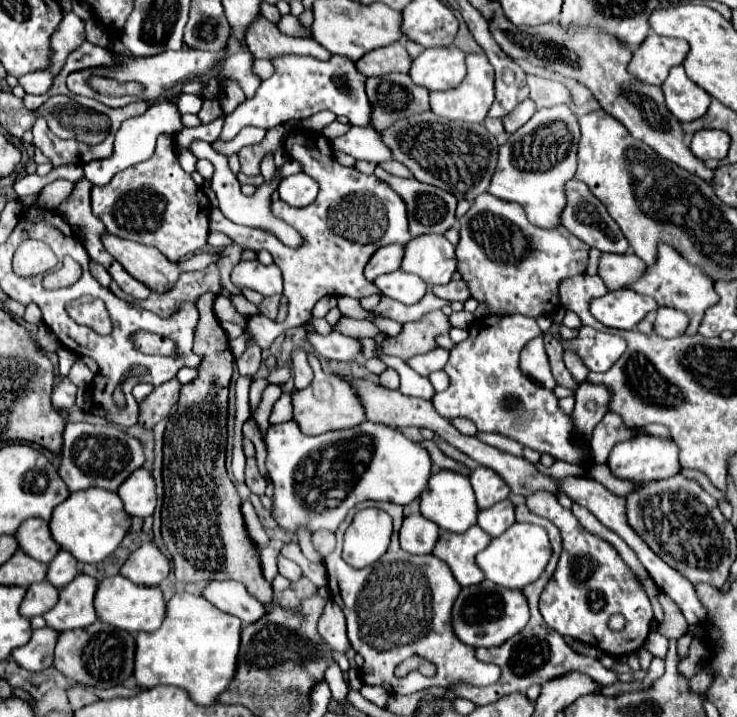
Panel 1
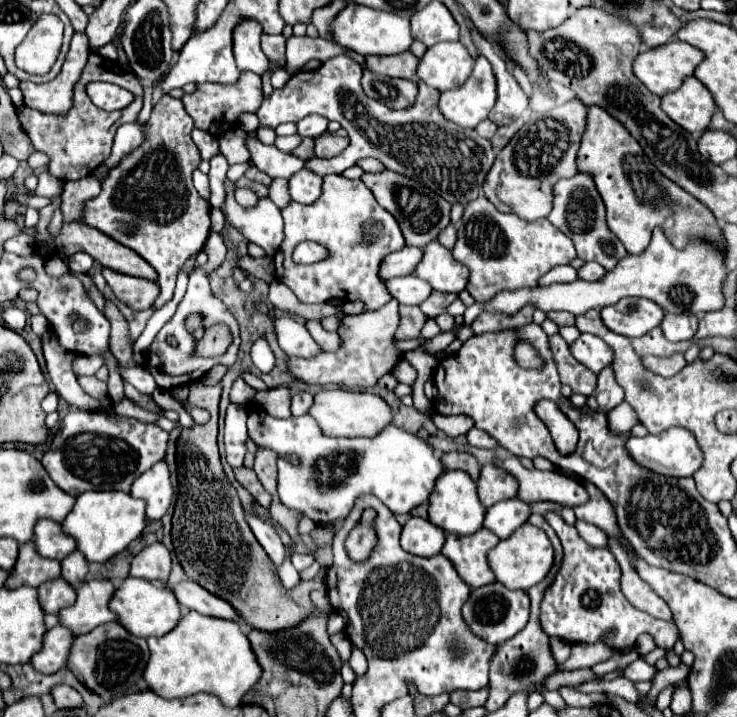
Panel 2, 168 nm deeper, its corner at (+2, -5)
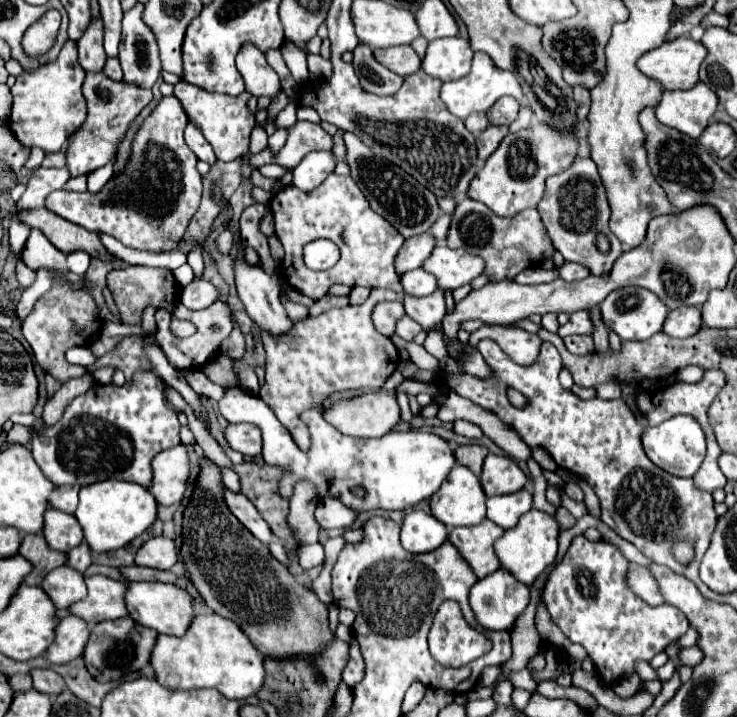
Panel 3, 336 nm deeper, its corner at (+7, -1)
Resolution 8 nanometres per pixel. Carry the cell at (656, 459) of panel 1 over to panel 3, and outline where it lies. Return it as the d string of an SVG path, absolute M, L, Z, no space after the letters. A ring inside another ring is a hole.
M674 416L660 426L646 428L642 434L642 446L646 456L662 470L676 474L680 478L690 478L696 474L700 468L704 456L706 456L706 442L704 442L704 432L700 424L692 416Z

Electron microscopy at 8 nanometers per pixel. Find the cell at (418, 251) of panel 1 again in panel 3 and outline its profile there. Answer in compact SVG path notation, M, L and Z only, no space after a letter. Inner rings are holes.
M438 244L424 260L422 268L436 276L438 288L456 290L468 284L472 278L480 276L484 270L484 262L464 250L452 250Z

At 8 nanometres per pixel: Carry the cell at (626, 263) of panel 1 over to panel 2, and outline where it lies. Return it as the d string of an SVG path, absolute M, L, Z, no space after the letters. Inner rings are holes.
M587 262L587 264L583 264L583 268L577 270L577 276L581 280L591 280L591 282L601 280L605 276L605 268L601 268L601 264L597 264L597 262Z

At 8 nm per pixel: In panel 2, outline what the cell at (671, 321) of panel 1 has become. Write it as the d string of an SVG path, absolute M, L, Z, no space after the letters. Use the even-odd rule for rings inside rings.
M667 314L663 318L661 330L665 334L667 340L671 342L681 342L681 340L691 340L697 332L697 316L689 316L689 314Z

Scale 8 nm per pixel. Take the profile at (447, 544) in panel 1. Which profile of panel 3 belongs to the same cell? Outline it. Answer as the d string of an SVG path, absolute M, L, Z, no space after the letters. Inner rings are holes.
M488 518L472 528L452 528L448 542L456 546L462 558L470 564L476 578L484 578L500 568L494 554L494 542L504 534L504 530L492 524Z

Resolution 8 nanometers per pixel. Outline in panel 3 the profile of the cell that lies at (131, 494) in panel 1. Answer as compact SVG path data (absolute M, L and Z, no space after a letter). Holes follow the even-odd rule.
M180 444L160 452L152 460L152 480L148 492L154 496L158 506L178 504L190 482L190 468L186 448Z

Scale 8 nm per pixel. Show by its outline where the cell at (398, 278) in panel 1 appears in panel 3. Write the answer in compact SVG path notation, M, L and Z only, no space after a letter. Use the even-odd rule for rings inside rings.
M422 268L402 274L400 284L404 288L404 294L408 294L408 296L428 296L438 288L436 278L428 272L424 272Z

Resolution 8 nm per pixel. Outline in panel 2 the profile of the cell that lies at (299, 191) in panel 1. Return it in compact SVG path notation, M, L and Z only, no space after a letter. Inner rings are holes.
M307 168L299 170L289 178L289 194L291 200L301 204L313 204L321 196L321 184L323 178Z

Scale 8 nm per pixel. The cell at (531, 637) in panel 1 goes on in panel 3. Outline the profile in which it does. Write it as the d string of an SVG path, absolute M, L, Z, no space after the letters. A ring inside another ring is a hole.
M628 674L628 676L624 676L624 678L620 678L618 682L616 682L616 694L620 696L620 698L630 698L630 696L634 696L636 692L638 692L638 688L640 688L640 676L638 674Z

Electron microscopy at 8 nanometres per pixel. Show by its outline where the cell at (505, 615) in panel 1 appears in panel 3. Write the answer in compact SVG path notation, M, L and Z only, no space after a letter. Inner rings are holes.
M496 570L492 576L476 580L476 584L470 590L472 612L478 624L488 630L510 630L528 604L530 604L530 586L518 582L510 572L504 570Z

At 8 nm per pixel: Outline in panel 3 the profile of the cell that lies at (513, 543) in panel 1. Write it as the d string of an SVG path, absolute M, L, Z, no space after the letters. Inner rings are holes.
M532 508L520 518L520 522L514 528L506 530L504 536L496 540L494 552L500 560L500 568L504 568L512 576L516 576L516 580L530 586L544 572L544 568L548 568L554 562L558 550L558 532L560 530L554 516Z

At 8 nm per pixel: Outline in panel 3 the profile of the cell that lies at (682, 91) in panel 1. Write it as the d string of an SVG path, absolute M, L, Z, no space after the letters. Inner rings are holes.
M702 82L690 90L664 90L656 116L670 128L698 138L718 106L716 94Z

